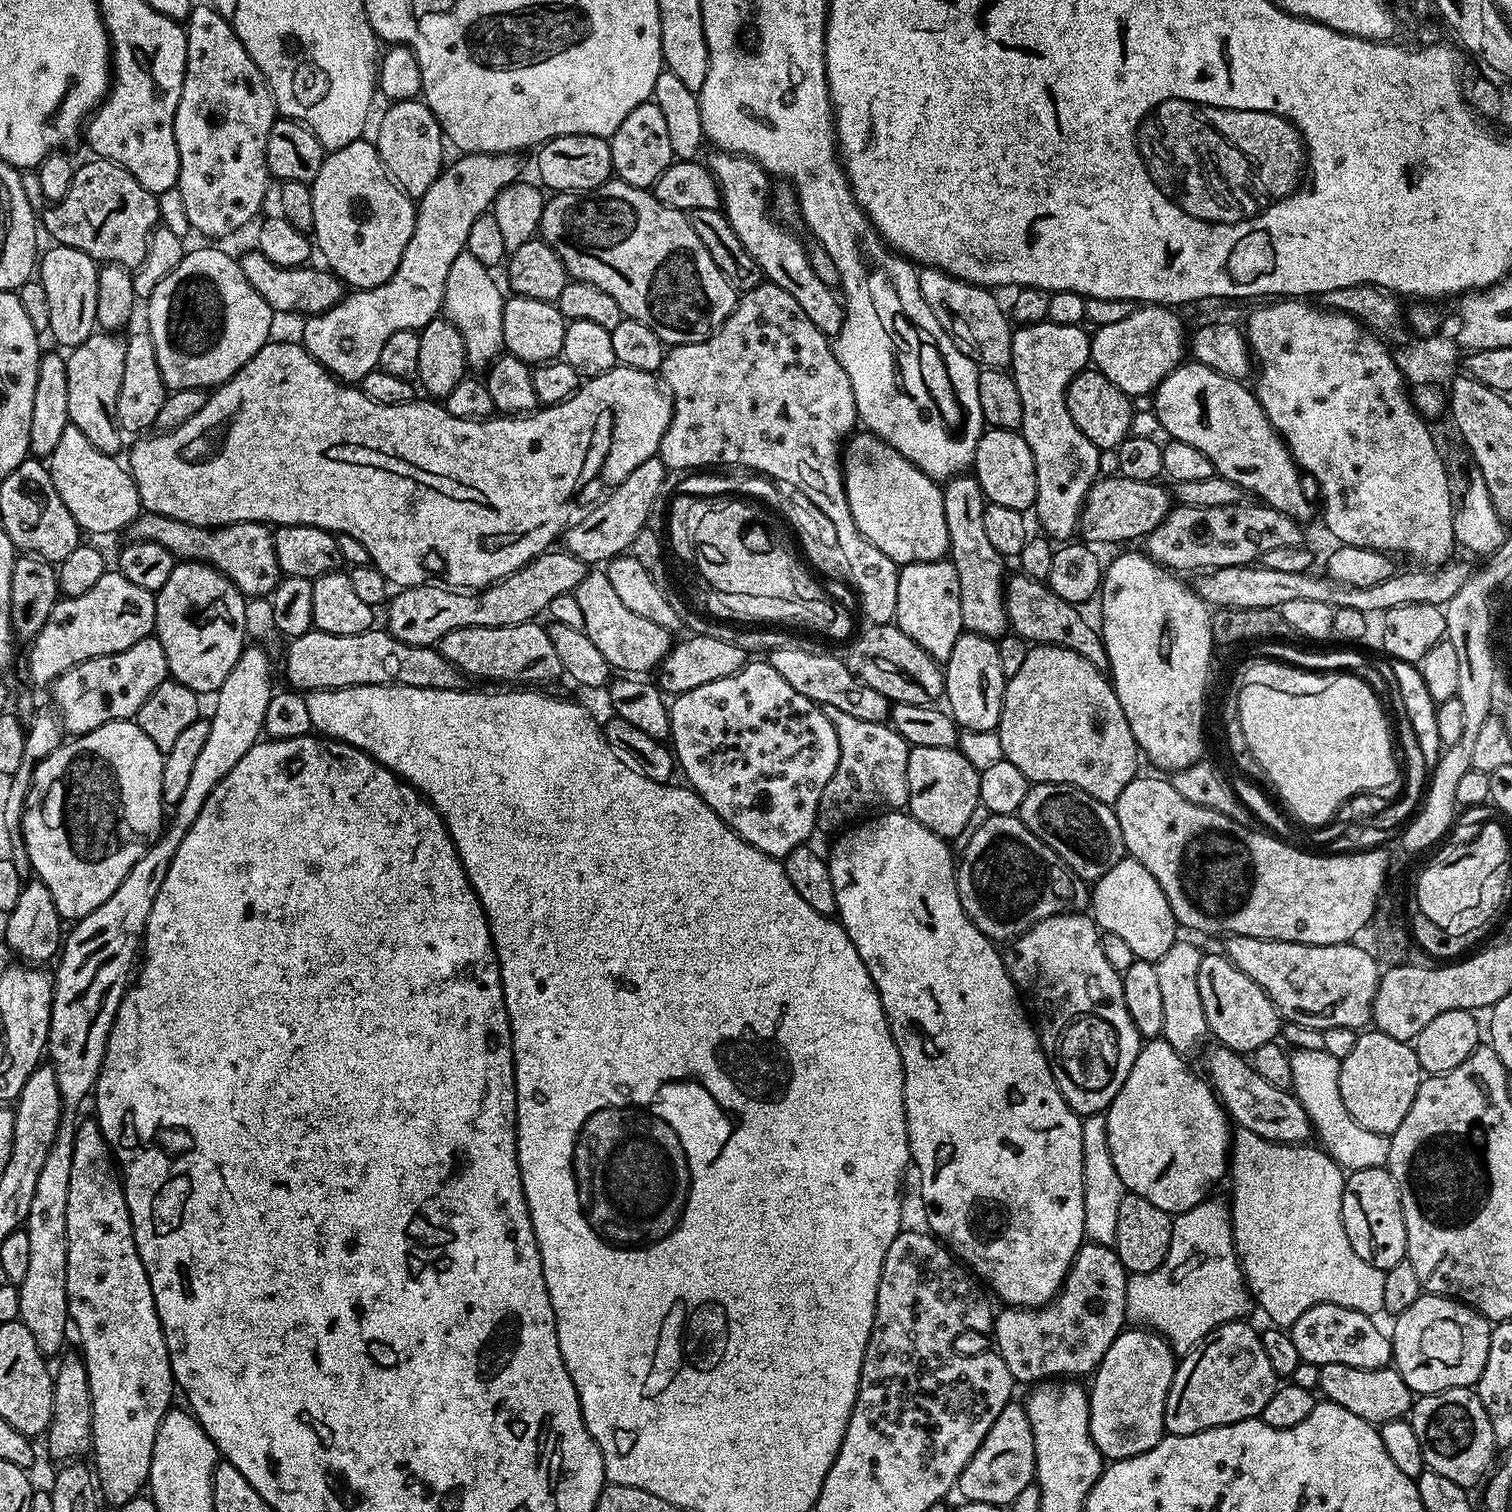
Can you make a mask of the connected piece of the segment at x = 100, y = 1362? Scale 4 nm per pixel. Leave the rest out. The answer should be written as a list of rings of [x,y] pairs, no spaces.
[[[88,1118],[88,1120],[81,1119],[76,1125],[76,1137],[74,1138],[74,1166],[70,1166],[70,1198],[66,1198],[66,1234],[68,1235],[68,1261],[66,1262],[66,1298],[68,1299],[68,1319],[71,1327],[80,1335],[80,1348],[79,1351],[82,1353],[82,1359],[86,1366],[86,1374],[88,1375],[88,1381],[90,1382],[90,1394],[92,1395],[92,1450],[90,1453],[91,1459],[96,1459],[94,1463],[94,1476],[98,1481],[99,1491],[102,1493],[103,1499],[109,1500],[113,1506],[119,1506],[130,1502],[130,1498],[141,1495],[142,1489],[147,1485],[148,1482],[148,1471],[150,1470],[150,1458],[154,1454],[154,1438],[158,1434],[158,1426],[162,1422],[162,1418],[168,1409],[173,1407],[174,1400],[172,1400],[172,1388],[174,1392],[174,1381],[172,1379],[172,1367],[170,1366],[170,1358],[168,1357],[168,1347],[166,1346],[166,1338],[164,1337],[164,1331],[160,1325],[160,1319],[156,1313],[156,1303],[154,1302],[154,1294],[150,1290],[150,1278],[146,1274],[146,1270],[142,1266],[142,1258],[136,1252],[136,1243],[134,1242],[134,1234],[132,1233],[132,1219],[130,1218],[130,1210],[128,1209],[128,1203],[126,1202],[126,1194],[124,1193],[124,1185],[122,1183],[121,1173],[118,1171],[118,1165],[116,1163],[116,1157],[112,1151],[112,1147],[106,1142],[106,1138],[102,1134],[99,1124],[96,1123],[95,1119]]]

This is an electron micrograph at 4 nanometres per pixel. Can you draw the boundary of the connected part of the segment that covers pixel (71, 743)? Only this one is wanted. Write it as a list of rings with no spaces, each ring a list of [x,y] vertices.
[[[119,720],[118,722],[106,722],[106,726],[98,726],[98,730],[90,730],[86,734],[69,739],[60,745],[54,754],[42,758],[38,766],[32,772],[32,785],[28,787],[28,797],[24,803],[24,817],[20,819],[20,830],[24,838],[24,849],[28,855],[28,862],[35,879],[41,880],[50,890],[50,898],[54,898],[54,906],[58,910],[61,921],[75,922],[90,915],[118,886],[122,886],[122,878],[130,874],[134,862],[142,858],[142,854],[148,850],[148,845],[160,835],[162,825],[166,820],[166,805],[162,798],[162,766],[164,765],[164,753],[142,734],[142,730],[132,720]]]

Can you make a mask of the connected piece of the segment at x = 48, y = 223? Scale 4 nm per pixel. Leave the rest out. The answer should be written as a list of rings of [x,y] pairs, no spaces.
[[[92,158],[89,164],[75,169],[70,182],[70,190],[62,199],[49,203],[42,212],[42,228],[53,236],[53,241],[62,246],[70,246],[74,250],[82,250],[100,264],[120,264],[129,270],[136,269],[146,258],[146,246],[152,232],[161,223],[160,204],[157,193],[143,188],[122,166],[113,164],[103,158]]]

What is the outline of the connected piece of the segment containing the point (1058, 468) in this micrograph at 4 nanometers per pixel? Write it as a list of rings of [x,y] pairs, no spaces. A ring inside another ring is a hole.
[[[1046,319],[1040,324],[1026,324],[1017,327],[1012,334],[1012,362],[1010,371],[1014,382],[1018,386],[1018,394],[1022,398],[1022,422],[1020,423],[1018,431],[1021,436],[1026,438],[1026,446],[1030,446],[1030,454],[1034,454],[1034,470],[1036,471],[1036,503],[1034,505],[1034,513],[1036,512],[1037,518],[1040,519],[1041,526],[1044,527],[1044,529],[1042,529],[1043,535],[1056,542],[1068,542],[1077,535],[1080,527],[1080,509],[1084,507],[1086,494],[1091,490],[1092,485],[1096,483],[1098,477],[1101,475],[1101,449],[1096,448],[1094,442],[1090,442],[1090,438],[1086,438],[1086,434],[1082,434],[1082,430],[1078,430],[1078,426],[1074,426],[1074,418],[1070,418],[1070,410],[1066,406],[1066,394],[1068,393],[1070,382],[1079,372],[1085,371],[1085,369],[1089,367],[1092,359],[1092,342],[1089,333],[1087,331],[1084,333],[1084,330],[1085,329],[1078,324],[1074,326],[1058,326]]]

